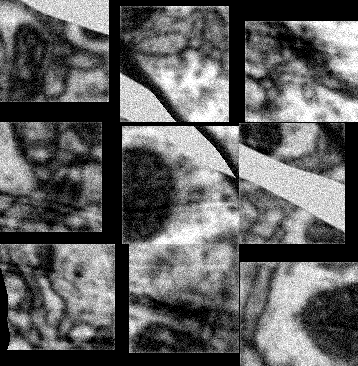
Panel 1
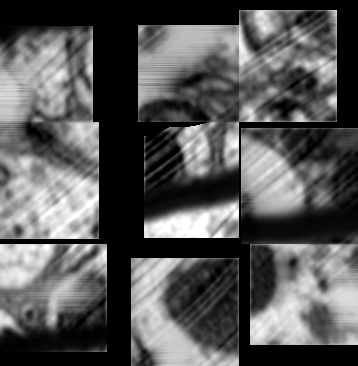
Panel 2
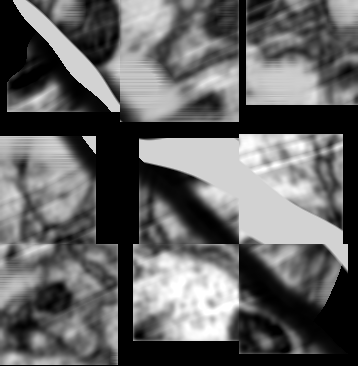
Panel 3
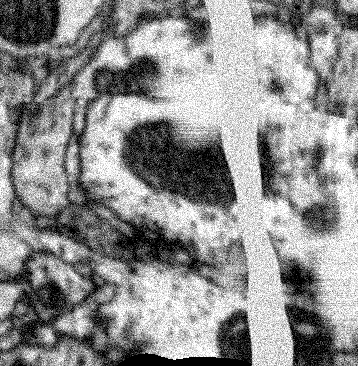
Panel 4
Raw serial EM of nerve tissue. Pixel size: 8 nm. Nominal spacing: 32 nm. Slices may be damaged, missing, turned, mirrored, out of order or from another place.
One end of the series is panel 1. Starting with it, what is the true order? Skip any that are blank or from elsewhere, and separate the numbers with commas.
1, 2, 3, 4

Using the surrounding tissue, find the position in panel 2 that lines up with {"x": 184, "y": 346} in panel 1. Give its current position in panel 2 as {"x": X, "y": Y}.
{"x": 183, "y": 117}

